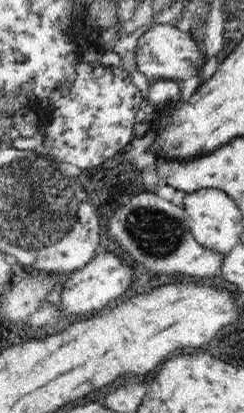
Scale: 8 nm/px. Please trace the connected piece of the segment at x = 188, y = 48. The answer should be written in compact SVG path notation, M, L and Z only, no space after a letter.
M154 24L141 37L135 49L136 70L150 80L186 80L205 64L193 36L184 27L175 24Z

